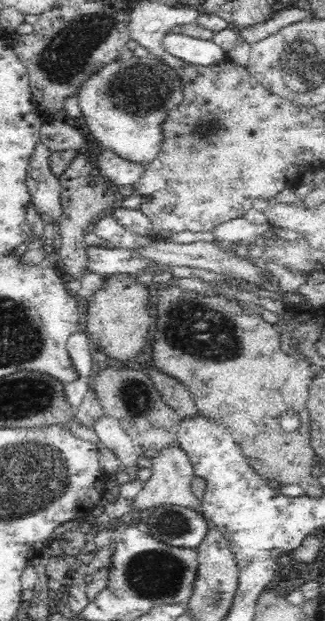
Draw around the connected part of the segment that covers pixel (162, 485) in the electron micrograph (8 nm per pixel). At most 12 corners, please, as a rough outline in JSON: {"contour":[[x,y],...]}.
{"contour":[[177,438],[152,457],[132,508],[194,508],[192,461]]}

